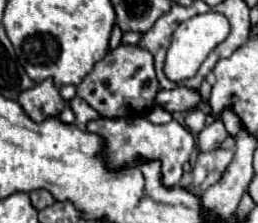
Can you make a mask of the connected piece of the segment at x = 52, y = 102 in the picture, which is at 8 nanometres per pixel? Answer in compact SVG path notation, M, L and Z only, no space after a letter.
M51 78L35 84L29 90L23 90L17 102L33 122L43 122L49 116L57 116L65 106L65 100L59 96L59 90Z

